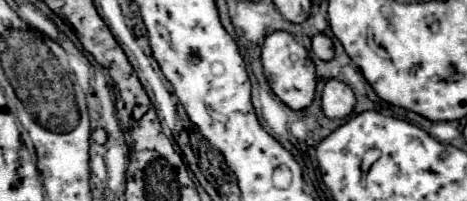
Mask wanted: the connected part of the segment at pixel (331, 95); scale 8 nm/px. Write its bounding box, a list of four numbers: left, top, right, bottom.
[321,79,355,119]

